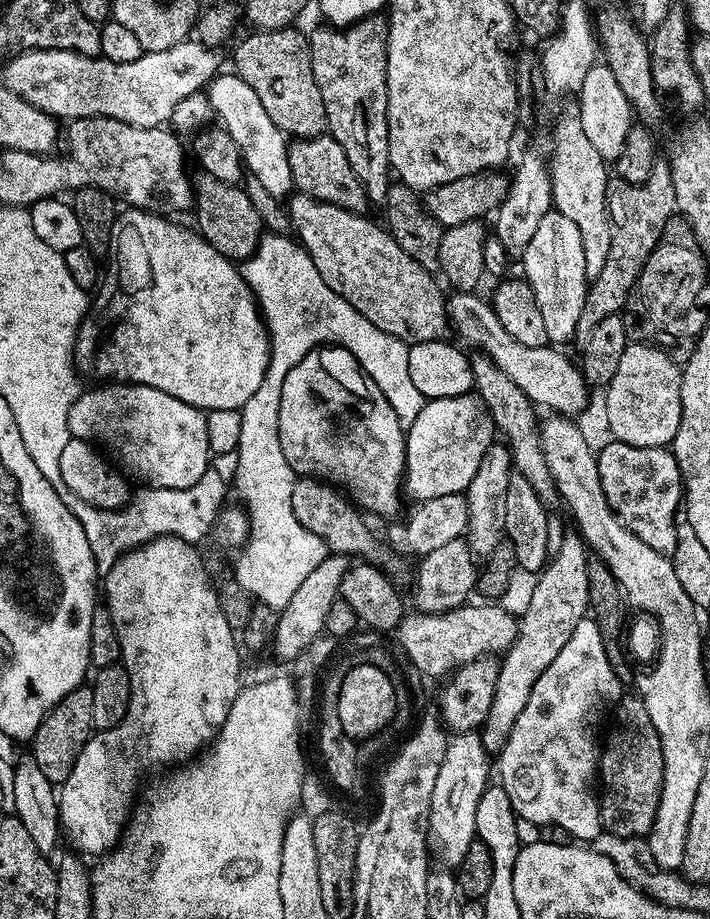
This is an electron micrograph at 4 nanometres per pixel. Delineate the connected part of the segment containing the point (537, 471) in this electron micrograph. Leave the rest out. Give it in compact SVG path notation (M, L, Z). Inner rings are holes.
M487 354L469 357L473 371L474 388L477 395L485 402L495 427L506 436L505 441L512 454L515 471L530 482L538 494L541 505L545 507L557 502L560 497L551 476L540 444L539 423L536 422L537 409L529 397ZM536 411L536 412L535 412Z

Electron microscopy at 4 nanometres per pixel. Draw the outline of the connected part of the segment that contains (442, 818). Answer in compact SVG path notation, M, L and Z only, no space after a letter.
M479 731L456 732L449 739L442 766L438 770L438 782L434 782L434 794L430 798L428 815L428 832L435 855L437 852L441 862L449 864L449 869L460 867L462 858L466 858L466 850L470 850L470 842L477 839L478 798L484 796L484 790L490 784L488 760L490 754L484 749Z

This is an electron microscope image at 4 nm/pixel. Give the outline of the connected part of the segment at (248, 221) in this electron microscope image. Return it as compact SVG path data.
M200 174L194 180L194 213L196 224L206 243L214 246L218 254L233 262L243 262L255 254L260 245L265 226L254 210L254 202L244 193L239 183L227 184L224 180L215 180L213 176Z

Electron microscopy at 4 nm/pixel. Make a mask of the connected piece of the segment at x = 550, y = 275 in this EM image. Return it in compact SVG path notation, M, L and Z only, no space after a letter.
M548 212L538 225L534 238L530 238L530 246L526 246L522 263L523 275L534 290L538 310L542 310L548 344L564 346L568 339L571 341L576 335L579 314L582 313L590 283L586 274L586 254L582 250L582 234L578 232L578 226L574 226L574 222L570 222L570 218L561 212Z

